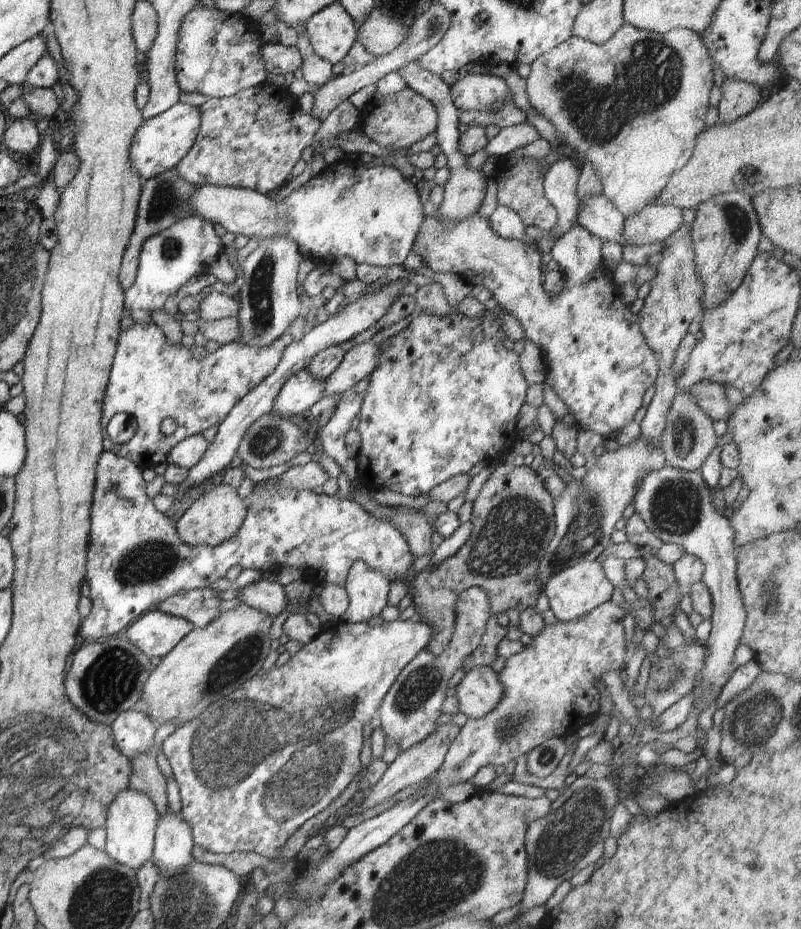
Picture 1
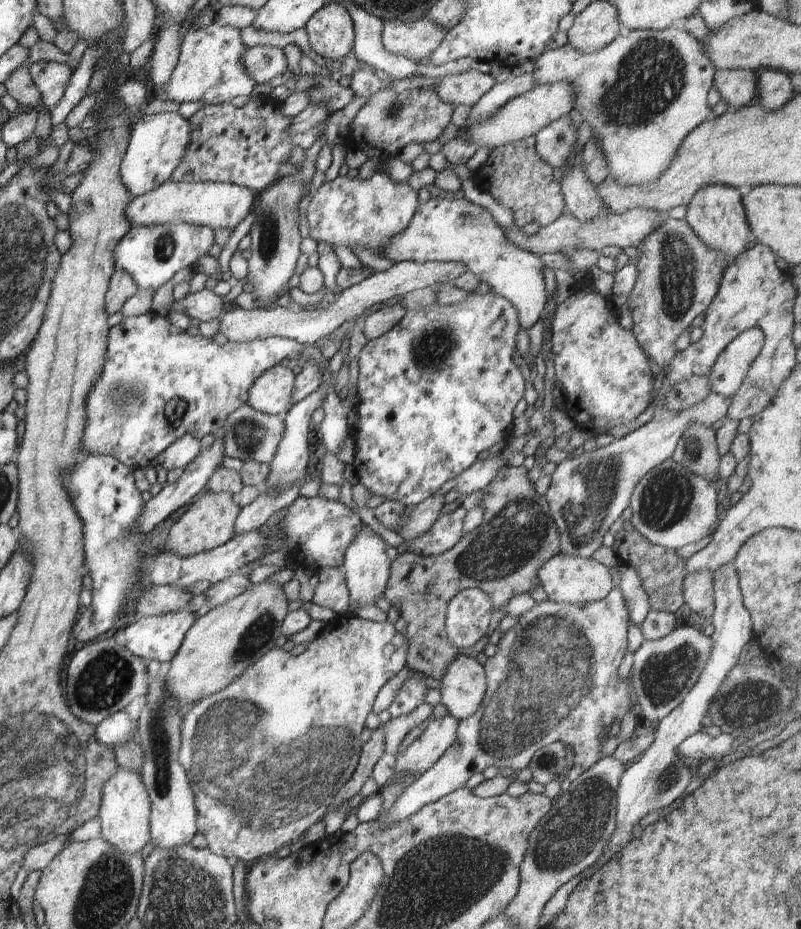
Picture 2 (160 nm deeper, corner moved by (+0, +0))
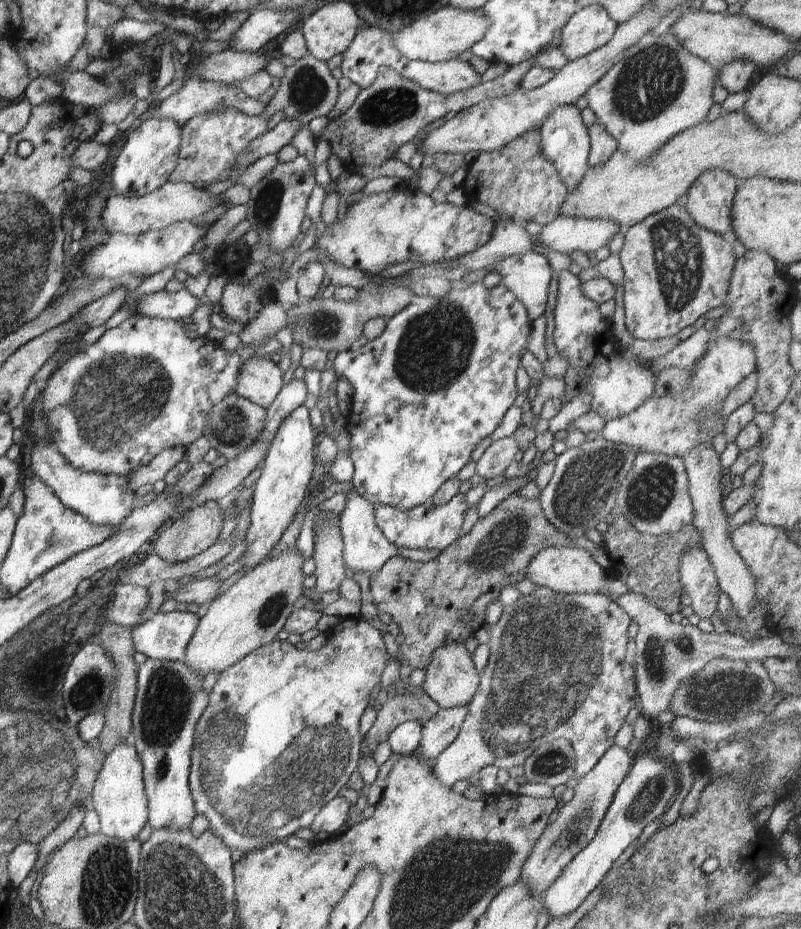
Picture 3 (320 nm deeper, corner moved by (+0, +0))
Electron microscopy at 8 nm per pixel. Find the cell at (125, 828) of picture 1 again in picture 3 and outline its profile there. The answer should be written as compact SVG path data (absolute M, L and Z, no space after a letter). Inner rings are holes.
M131 741L116 745L108 754L98 771L89 808L99 815L100 832L107 837L122 840L136 839L138 832L149 822L147 794L143 781L143 764Z

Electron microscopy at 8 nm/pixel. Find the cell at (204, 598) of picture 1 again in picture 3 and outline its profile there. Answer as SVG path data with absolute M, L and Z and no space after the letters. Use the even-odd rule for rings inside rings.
M120 583L113 590L109 605L103 608L104 618L107 622L132 628L149 602L148 590L133 584Z

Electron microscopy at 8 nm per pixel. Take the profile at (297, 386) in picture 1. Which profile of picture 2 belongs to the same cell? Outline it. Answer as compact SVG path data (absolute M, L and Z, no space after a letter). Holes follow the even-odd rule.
M274 366L258 376L248 394L249 406L268 415L284 416L292 406L295 375L284 366Z

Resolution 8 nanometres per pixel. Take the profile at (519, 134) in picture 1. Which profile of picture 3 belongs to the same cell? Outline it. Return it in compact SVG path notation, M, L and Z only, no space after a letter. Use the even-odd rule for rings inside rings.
M575 105L560 106L552 110L552 114L541 126L541 149L542 156L554 165L568 192L574 192L586 176L589 165L589 134Z

